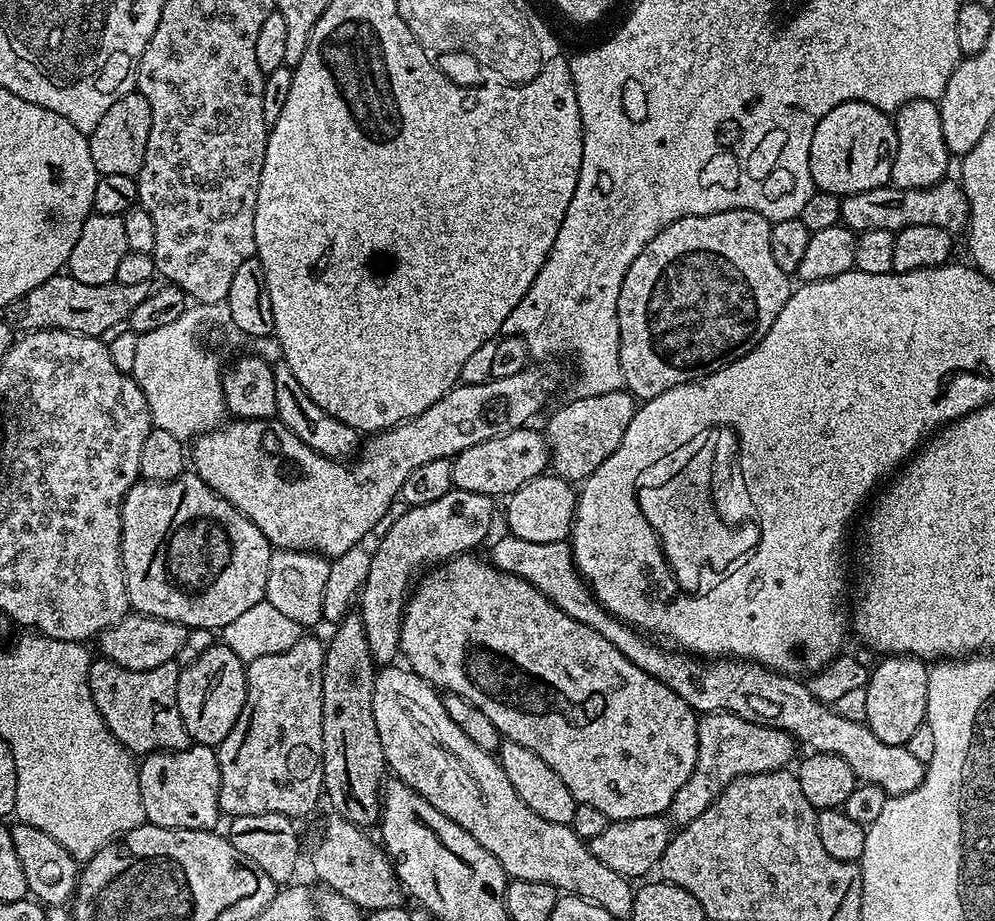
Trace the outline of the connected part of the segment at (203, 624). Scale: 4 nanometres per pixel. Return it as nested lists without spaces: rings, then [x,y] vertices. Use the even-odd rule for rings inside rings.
[[[192,470],[185,471],[184,475],[173,480],[167,480],[164,484],[159,484],[153,480],[137,482],[122,502],[120,565],[124,567],[126,594],[131,611],[141,616],[153,616],[159,620],[178,622],[183,628],[189,630],[194,628],[222,630],[227,624],[234,622],[234,618],[239,618],[245,610],[250,610],[250,606],[254,606],[259,600],[264,599],[266,574],[270,570],[270,558],[273,551],[274,549],[268,543],[266,534],[262,534],[262,530],[258,530],[258,526],[254,526],[254,522],[250,522],[250,518],[246,518],[246,514],[242,514],[234,506],[230,506],[230,502],[226,502],[226,498],[222,498],[217,492],[210,490],[210,486],[206,486],[206,482],[202,482],[202,478]]]

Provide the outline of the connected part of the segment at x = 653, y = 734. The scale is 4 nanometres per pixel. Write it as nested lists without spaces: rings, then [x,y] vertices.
[[[461,554],[453,556],[450,560],[445,560],[425,571],[423,575],[415,581],[411,589],[408,602],[404,605],[404,617],[400,627],[400,650],[399,655],[404,656],[403,663],[414,674],[418,674],[427,684],[444,694],[451,694],[458,698],[466,698],[466,702],[474,702],[494,726],[498,726],[501,737],[510,742],[518,742],[518,746],[526,746],[526,750],[534,750],[562,782],[566,782],[566,790],[576,799],[577,804],[595,806],[597,810],[602,810],[609,821],[629,820],[630,818],[646,818],[647,816],[659,816],[667,813],[668,807],[674,802],[674,794],[686,786],[686,778],[694,770],[694,762],[698,758],[698,726],[700,725],[698,714],[670,686],[658,682],[646,670],[638,670],[630,658],[625,658],[621,652],[598,630],[590,630],[590,626],[582,626],[582,622],[570,618],[546,594],[542,594],[530,582],[518,578],[509,572],[498,570],[487,559],[484,560],[480,554]]]

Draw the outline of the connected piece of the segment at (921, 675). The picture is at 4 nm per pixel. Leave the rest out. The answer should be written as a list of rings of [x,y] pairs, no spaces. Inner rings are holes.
[[[885,655],[881,660],[884,661],[876,669],[873,667],[869,671],[868,682],[863,687],[866,694],[866,714],[863,723],[867,724],[870,730],[874,730],[874,734],[878,734],[878,738],[882,738],[882,742],[907,745],[908,739],[914,734],[914,730],[918,730],[918,726],[926,723],[929,665],[925,661],[919,660],[917,656]]]

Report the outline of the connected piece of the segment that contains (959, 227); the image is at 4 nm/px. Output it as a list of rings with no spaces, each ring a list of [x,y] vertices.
[[[945,178],[929,188],[885,186],[843,197],[840,223],[857,234],[867,228],[898,233],[906,226],[942,226],[942,230],[959,234],[965,231],[968,223],[968,199],[961,181],[956,178]]]

